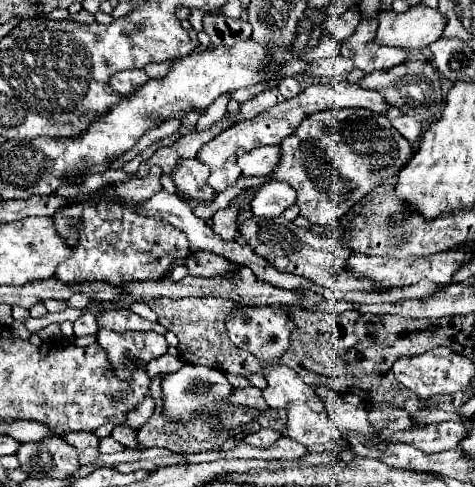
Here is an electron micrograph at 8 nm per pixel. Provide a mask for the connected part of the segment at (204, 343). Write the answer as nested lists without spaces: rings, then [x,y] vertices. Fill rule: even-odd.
[[[202,296],[202,298],[156,298],[150,300],[148,306],[158,314],[158,322],[174,332],[180,340],[178,352],[180,358],[188,364],[202,364],[210,368],[218,368],[222,372],[250,376],[256,372],[262,372],[262,364],[258,364],[258,358],[252,356],[246,350],[240,350],[238,346],[230,344],[228,332],[226,332],[226,316],[238,308],[246,308],[240,302],[234,302],[230,298],[214,298],[214,296]]]

